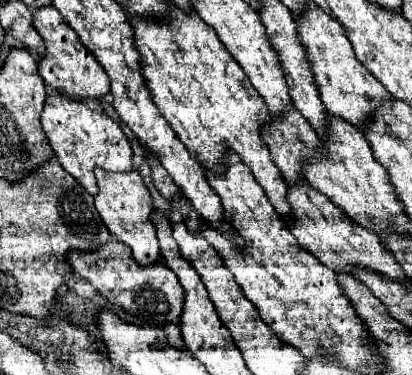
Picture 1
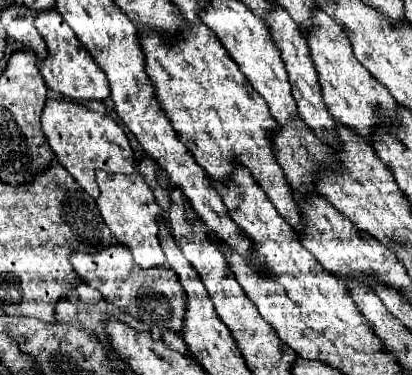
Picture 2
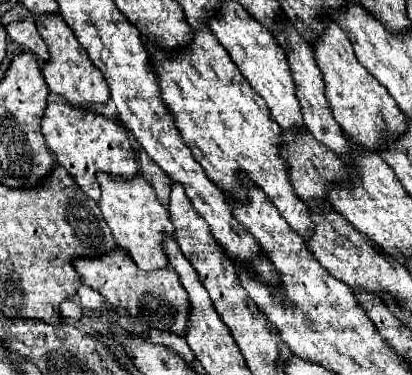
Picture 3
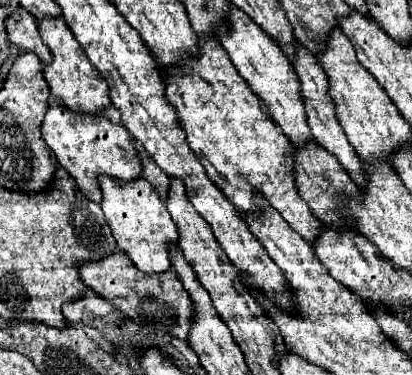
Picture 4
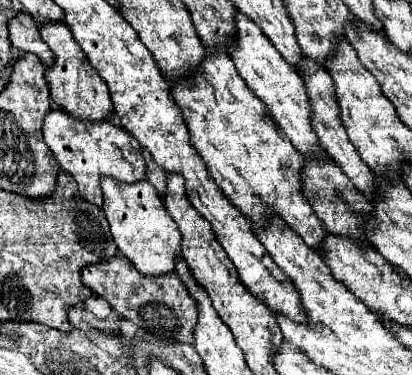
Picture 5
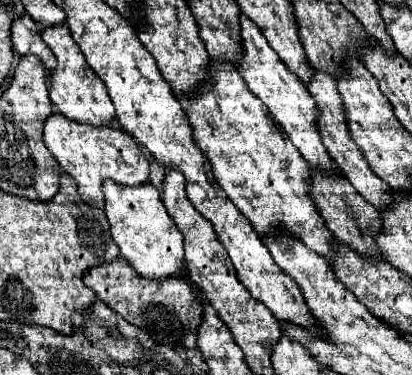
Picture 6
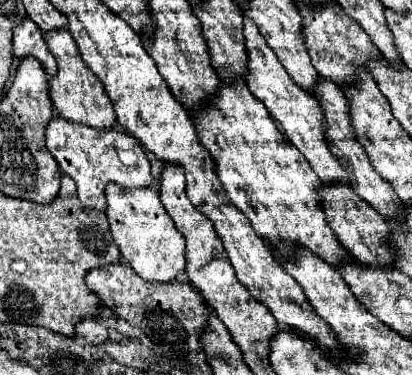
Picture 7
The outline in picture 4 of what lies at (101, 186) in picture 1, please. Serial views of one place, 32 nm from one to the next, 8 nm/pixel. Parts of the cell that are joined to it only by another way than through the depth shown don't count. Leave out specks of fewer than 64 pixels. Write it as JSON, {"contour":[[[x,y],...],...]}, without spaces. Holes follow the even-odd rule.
{"contour":[[[100,176],[100,188],[100,208],[104,210],[104,216],[108,220],[108,226],[112,228],[112,236],[116,238],[118,248],[126,252],[134,266],[142,272],[150,274],[168,270],[172,266],[168,256],[168,244],[176,244],[176,224],[172,224],[172,218],[168,216],[166,206],[160,202],[156,188],[144,178],[124,182],[112,176]]]}

